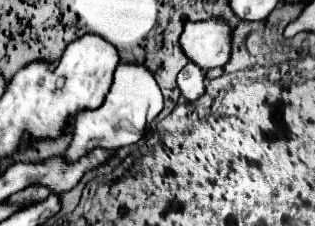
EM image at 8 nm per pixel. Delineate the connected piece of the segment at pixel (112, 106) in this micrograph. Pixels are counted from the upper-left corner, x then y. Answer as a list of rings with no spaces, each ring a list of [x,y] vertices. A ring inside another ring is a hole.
[[[122,61],[114,73],[114,83],[106,95],[106,101],[96,109],[82,109],[82,113],[76,115],[74,139],[66,151],[66,157],[78,159],[92,147],[120,149],[138,143],[148,131],[152,119],[162,111],[162,107],[164,99],[154,73],[150,73],[150,69],[146,69],[146,65],[142,63]]]

